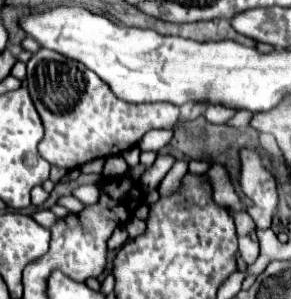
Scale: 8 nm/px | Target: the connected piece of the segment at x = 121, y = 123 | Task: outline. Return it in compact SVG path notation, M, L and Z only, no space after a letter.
M40 48L36 54L32 54L32 58L28 60L28 92L30 98L42 118L44 124L44 138L38 146L40 156L44 160L48 160L54 166L66 168L66 170L74 170L80 168L82 164L94 160L94 158L108 158L108 156L122 156L126 150L134 148L142 136L150 130L172 130L178 116L180 116L180 108L172 106L172 104L128 104L124 100L120 100L110 86L100 80L92 70L88 70L84 64L70 60L54 50L44 50Z

